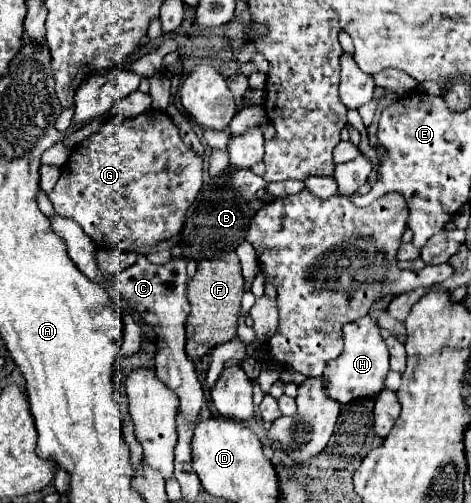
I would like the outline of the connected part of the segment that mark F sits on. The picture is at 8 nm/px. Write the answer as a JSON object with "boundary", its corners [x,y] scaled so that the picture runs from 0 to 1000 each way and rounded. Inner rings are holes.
{"boundary":[[[484,503],[467,515],[420,523],[416,547],[399,563],[399,598],[408,618],[395,638],[395,706],[408,718],[425,718],[459,686],[501,670],[501,642],[514,598],[514,535],[501,503]]]}

